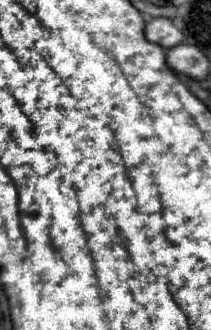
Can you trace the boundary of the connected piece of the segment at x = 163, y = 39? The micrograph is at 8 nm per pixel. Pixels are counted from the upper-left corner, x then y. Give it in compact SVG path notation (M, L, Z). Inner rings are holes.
M153 18L145 26L145 36L149 42L155 42L163 48L173 48L183 42L183 32L175 28L167 18Z

